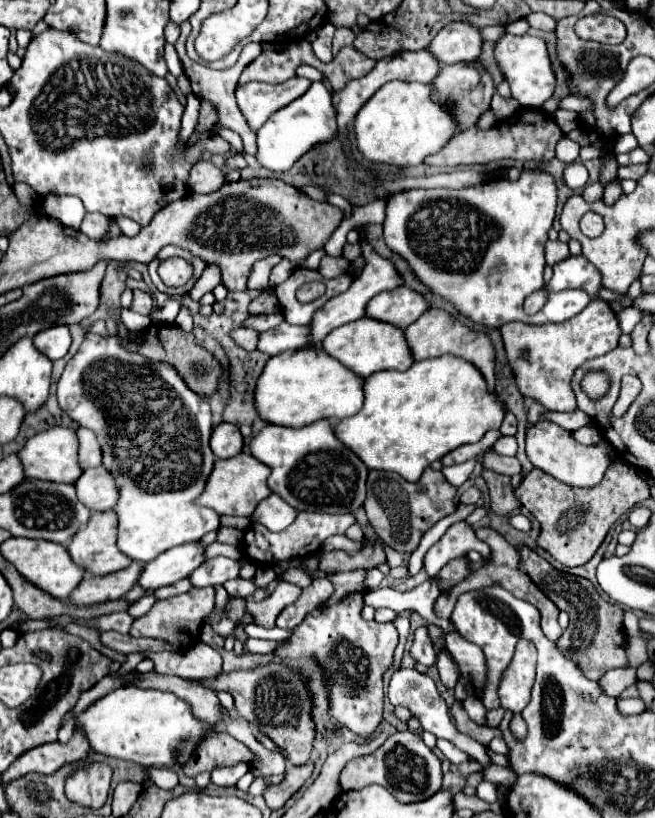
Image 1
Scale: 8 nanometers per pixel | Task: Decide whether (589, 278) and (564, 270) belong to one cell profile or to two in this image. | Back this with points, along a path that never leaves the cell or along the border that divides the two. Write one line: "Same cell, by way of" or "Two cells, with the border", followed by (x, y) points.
Same cell, by way of (576, 273)

